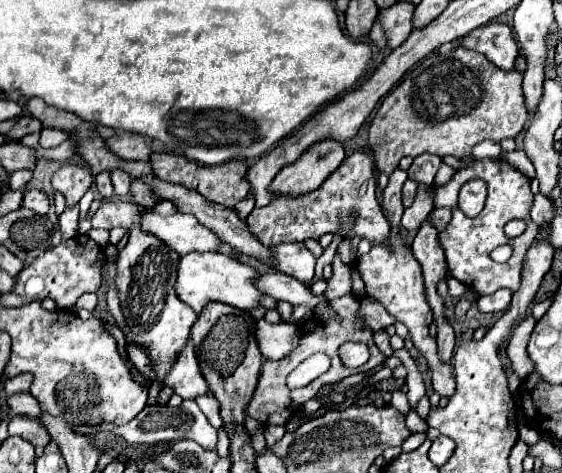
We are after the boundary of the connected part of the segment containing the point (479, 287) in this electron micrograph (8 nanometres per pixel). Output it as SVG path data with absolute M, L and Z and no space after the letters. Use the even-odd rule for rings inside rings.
M473 159L473 163L467 169L457 171L455 177L447 185L437 187L435 189L435 207L449 207L451 213L453 213L449 225L445 227L445 231L439 233L439 243L445 249L447 267L449 267L451 277L459 279L461 283L465 283L467 287L479 291L481 295L495 293L501 287L517 291L519 281L521 281L523 255L531 247L531 241L539 231L539 227L531 221L531 215L529 215L531 205L533 205L533 193L529 189L529 179L503 159L501 161L477 161L477 159ZM471 179L481 179L481 181L487 183L485 207L473 219L467 217L457 205L459 189ZM513 219L523 219L527 223L527 229L525 229L523 235L519 235L515 239L509 239L505 235L503 227ZM499 245L511 245L513 247L513 255L507 263L495 263L489 257L491 251Z

